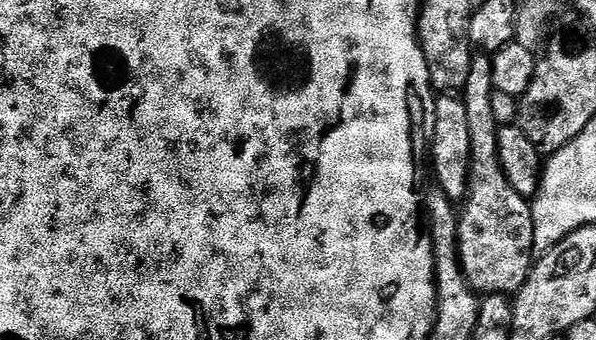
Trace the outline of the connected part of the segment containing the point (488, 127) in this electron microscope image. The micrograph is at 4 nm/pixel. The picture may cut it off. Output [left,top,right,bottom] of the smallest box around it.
[458,55,535,294]

